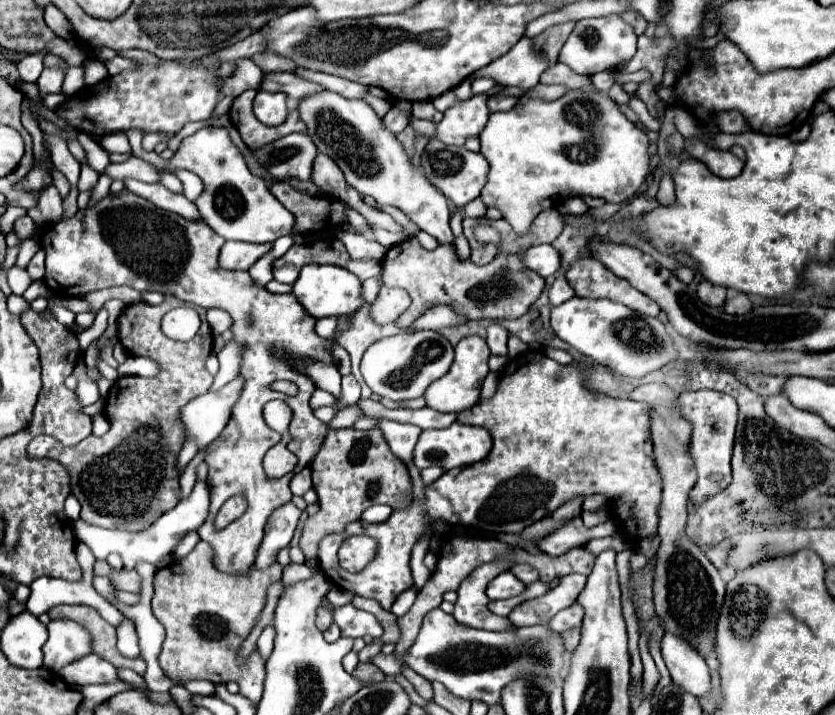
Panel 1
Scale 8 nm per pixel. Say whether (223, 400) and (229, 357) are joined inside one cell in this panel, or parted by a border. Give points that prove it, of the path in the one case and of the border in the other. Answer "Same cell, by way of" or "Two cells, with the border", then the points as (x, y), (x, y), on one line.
Two cells, with the border (208, 393), (218, 392), (225, 384), (234, 380), (234, 377), (240, 375)

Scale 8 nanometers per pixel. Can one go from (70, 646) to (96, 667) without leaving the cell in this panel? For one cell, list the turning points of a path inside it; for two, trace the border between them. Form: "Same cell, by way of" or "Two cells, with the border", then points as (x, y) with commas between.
Two cells, with the border (59, 673), (59, 670), (67, 664), (76, 662), (79, 658), (93, 653)

